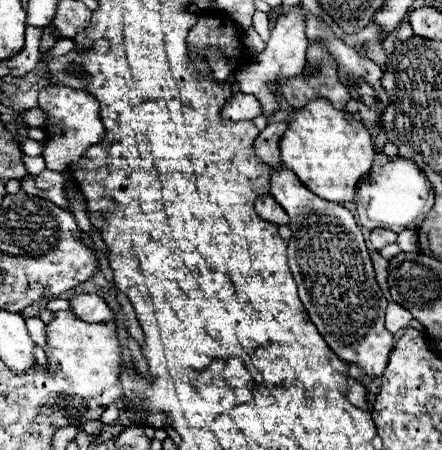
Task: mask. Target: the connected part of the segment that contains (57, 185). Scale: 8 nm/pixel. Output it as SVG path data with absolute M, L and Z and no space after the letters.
M45 168L41 174L37 174L37 176L27 174L19 182L21 182L21 190L31 194L31 196L51 200L53 204L57 204L61 208L67 208L67 204L69 204L67 194L65 194L65 178L63 178L63 174L57 174L57 172Z

